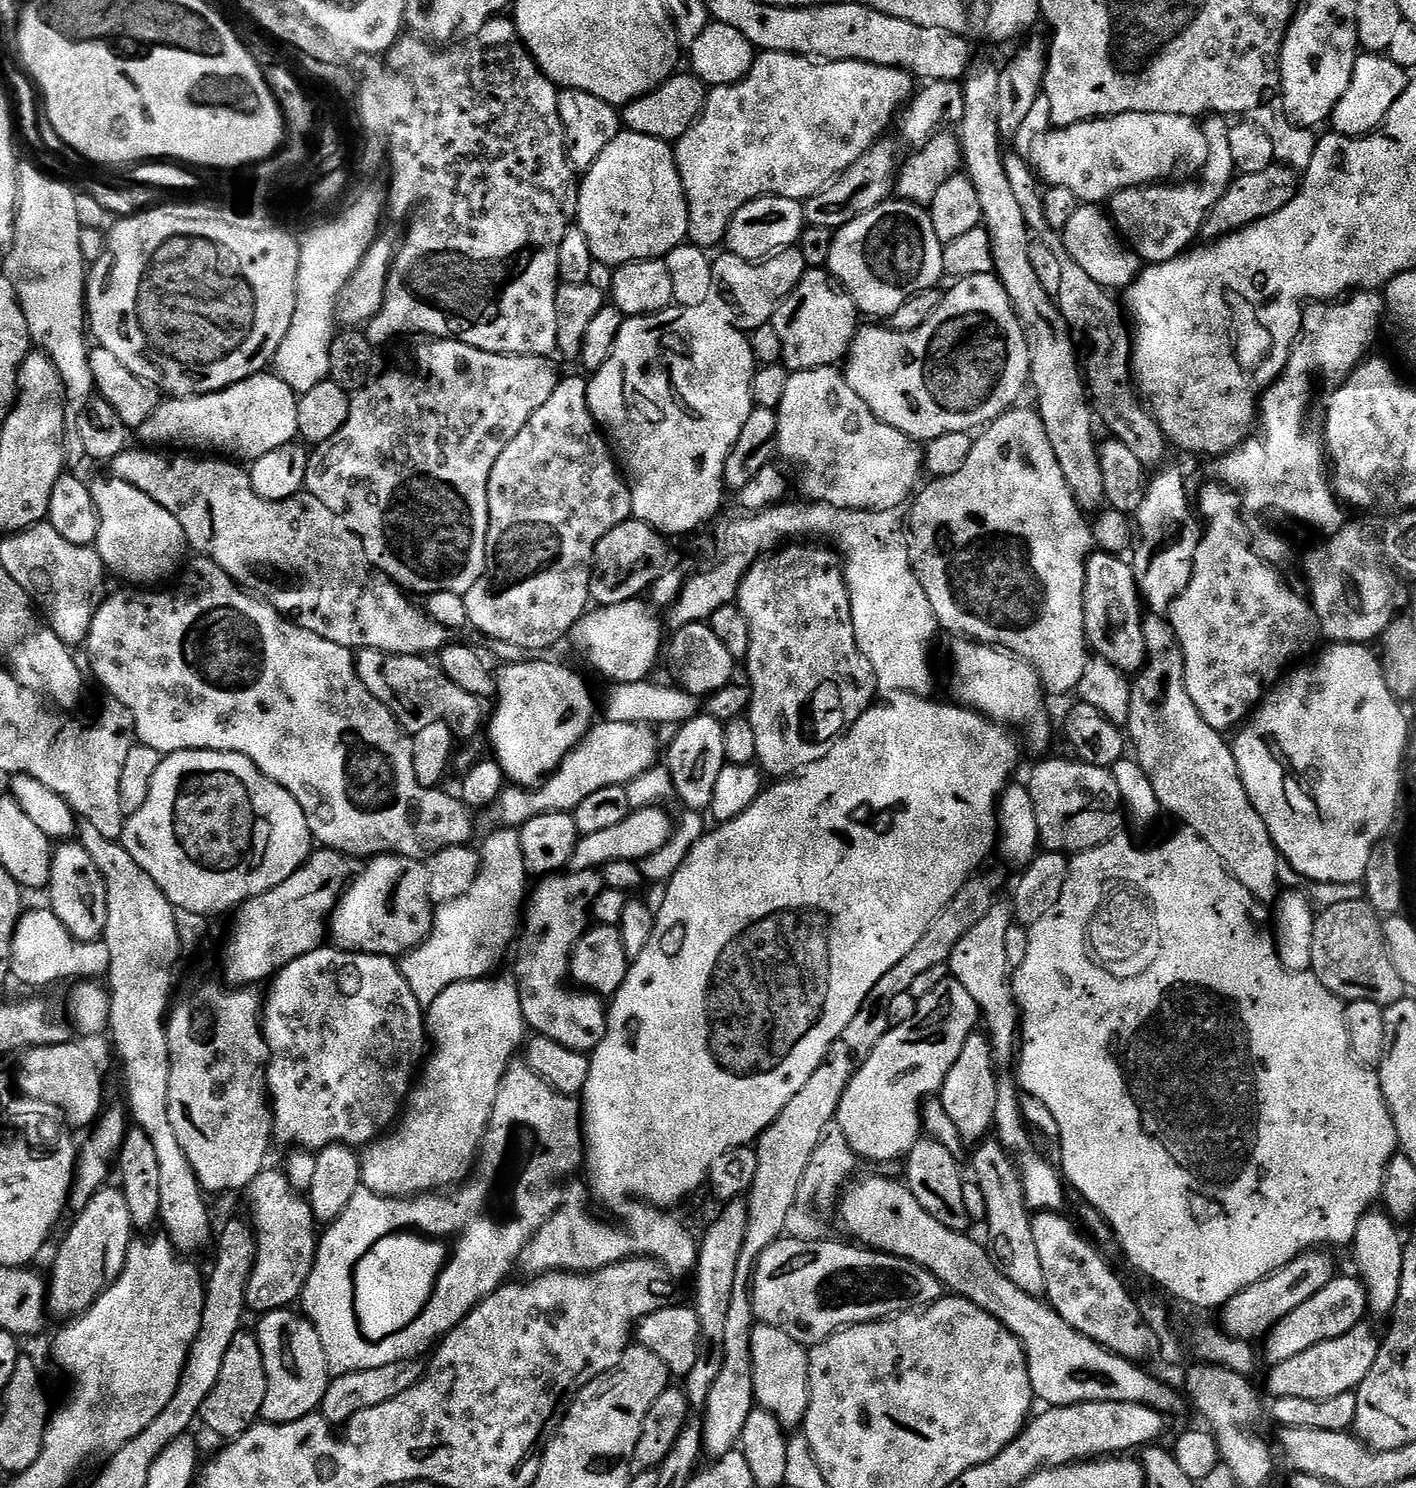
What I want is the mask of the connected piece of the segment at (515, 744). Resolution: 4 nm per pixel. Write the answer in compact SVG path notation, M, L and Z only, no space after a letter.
M524 660L521 664L504 664L500 669L494 672L494 701L496 700L496 713L491 713L490 724L492 720L492 748L494 759L499 762L504 771L505 777L516 786L535 786L541 780L547 777L549 772L555 772L556 767L568 757L569 752L584 739L589 728L594 723L592 717L592 692L588 689L588 684L576 672L571 672L564 664L551 664L548 660Z

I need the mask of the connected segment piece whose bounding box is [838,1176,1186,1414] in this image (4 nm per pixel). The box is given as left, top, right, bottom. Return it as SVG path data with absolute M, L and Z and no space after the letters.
M872 1176L861 1184L853 1183L839 1197L840 1220L853 1236L849 1237L877 1252L912 1260L934 1273L945 1289L963 1296L1002 1322L1002 1326L1010 1329L1024 1345L1032 1394L1039 1403L1041 1400L1041 1405L1061 1408L1090 1402L1134 1402L1171 1414L1186 1404L1185 1397L1177 1389L1176 1393L1170 1385L1143 1372L1139 1363L1107 1352L1101 1344L1078 1334L1070 1322L1062 1322L1060 1315L1043 1299L1026 1294L1026 1290L1018 1290L1018 1286L998 1270L991 1251L983 1243L980 1245L971 1240L971 1235L942 1226L938 1218L922 1210L907 1183L897 1180Z

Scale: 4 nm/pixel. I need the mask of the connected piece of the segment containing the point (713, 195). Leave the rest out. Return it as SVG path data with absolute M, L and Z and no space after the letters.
M760 52L759 55L753 59L752 69L744 75L741 80L736 84L718 84L715 85L705 95L704 97L704 109L701 110L699 118L696 119L695 122L690 126L690 130L686 130L686 134L682 137L681 140L675 141L674 151L676 154L676 169L678 170L678 174L680 175L680 181L682 182L682 186L684 187L684 197L686 198L686 202L688 203L688 240L691 243L695 244L696 247L702 248L705 250L712 250L712 247L715 246L716 243L723 241L725 239L726 233L728 231L728 224L732 220L732 215L736 213L741 206L743 206L746 202L750 202L751 200L757 200L760 196L781 196L782 198L790 198L791 200L805 201L808 200L815 192L820 192L823 188L827 188L829 184L832 183L836 177L843 174L851 164L856 162L858 158L862 156L862 154L866 154L866 150L870 150L872 145L877 143L881 139L880 132L884 132L888 128L888 123L892 120L892 115L899 113L901 111L902 106L907 105L909 101L911 101L914 95L914 87L912 88L912 84L914 85L913 77L909 76L908 73L903 72L901 68L887 68L886 66L878 66L877 64L871 64L870 62L862 62L861 60L820 60L817 62L815 59L809 58L807 56L796 56L792 52Z

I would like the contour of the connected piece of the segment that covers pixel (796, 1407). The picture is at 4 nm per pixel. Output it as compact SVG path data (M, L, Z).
M757 1323L752 1330L752 1395L755 1403L764 1408L770 1414L776 1416L776 1420L785 1430L796 1430L803 1425L804 1415L810 1402L810 1390L808 1389L808 1354L809 1349L799 1344L790 1334L778 1330L769 1324Z

